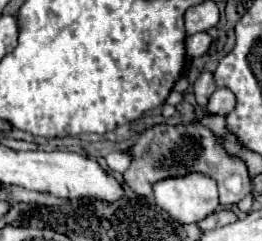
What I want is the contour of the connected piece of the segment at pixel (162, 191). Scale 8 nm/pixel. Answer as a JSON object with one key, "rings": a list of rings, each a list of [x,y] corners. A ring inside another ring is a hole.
{"rings":[[[203,173],[167,177],[153,185],[155,201],[179,223],[197,223],[219,209],[217,181]]]}

